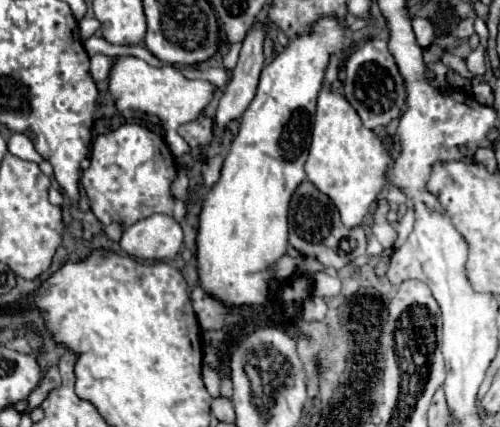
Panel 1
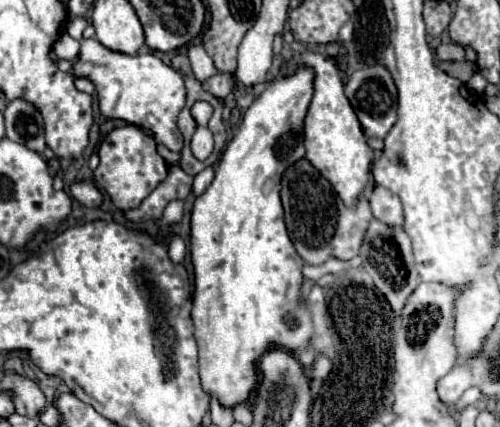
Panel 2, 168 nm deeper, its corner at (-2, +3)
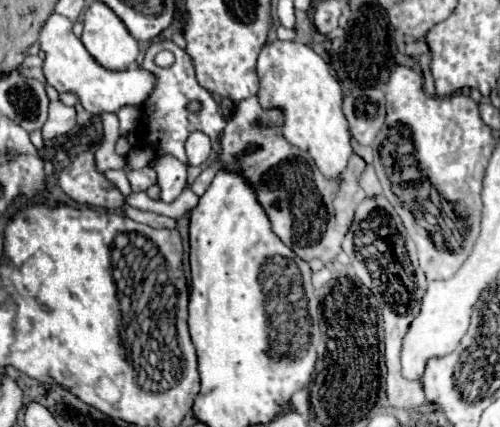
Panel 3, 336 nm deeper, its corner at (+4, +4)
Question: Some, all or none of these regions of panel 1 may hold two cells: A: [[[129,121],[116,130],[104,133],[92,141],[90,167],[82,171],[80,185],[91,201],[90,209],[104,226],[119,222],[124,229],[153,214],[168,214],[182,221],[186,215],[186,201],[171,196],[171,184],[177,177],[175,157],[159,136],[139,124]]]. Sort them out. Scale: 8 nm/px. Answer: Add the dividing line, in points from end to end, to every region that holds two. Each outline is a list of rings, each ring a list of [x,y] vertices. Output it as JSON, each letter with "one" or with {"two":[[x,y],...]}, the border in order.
{"A":"one"}

